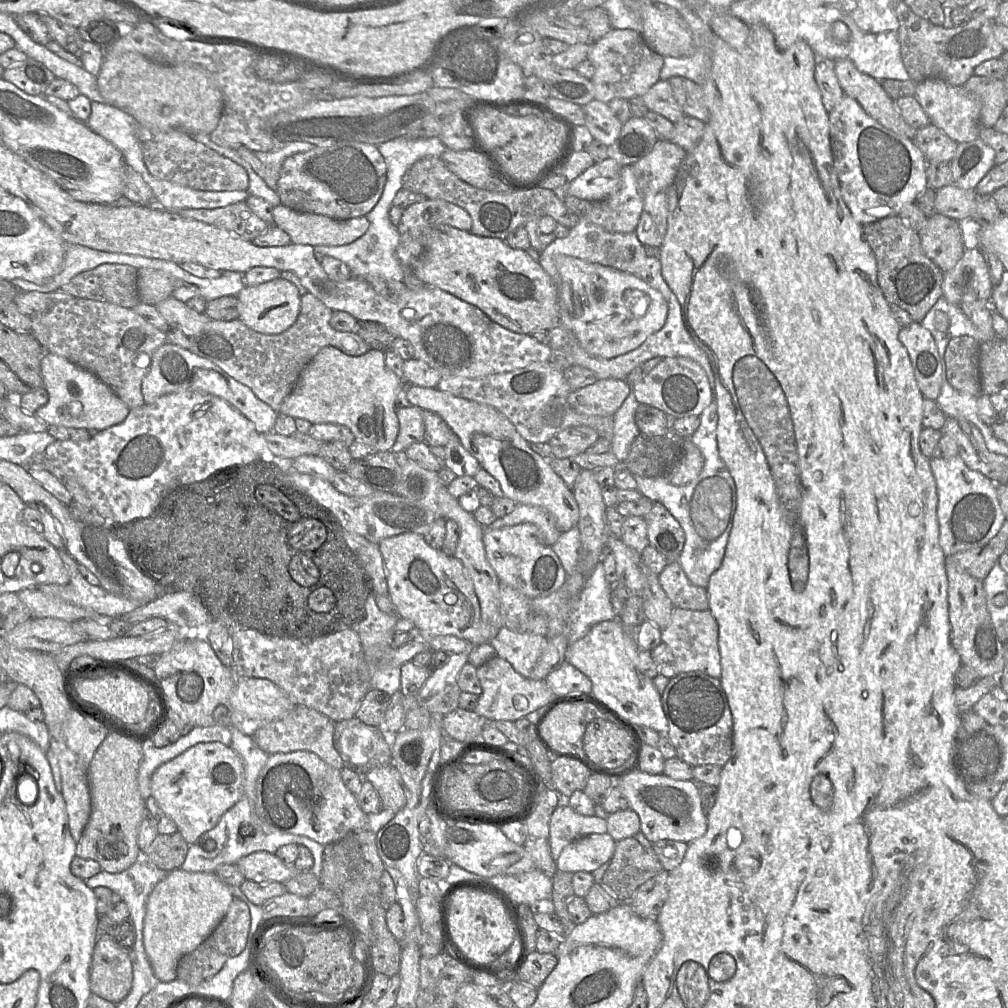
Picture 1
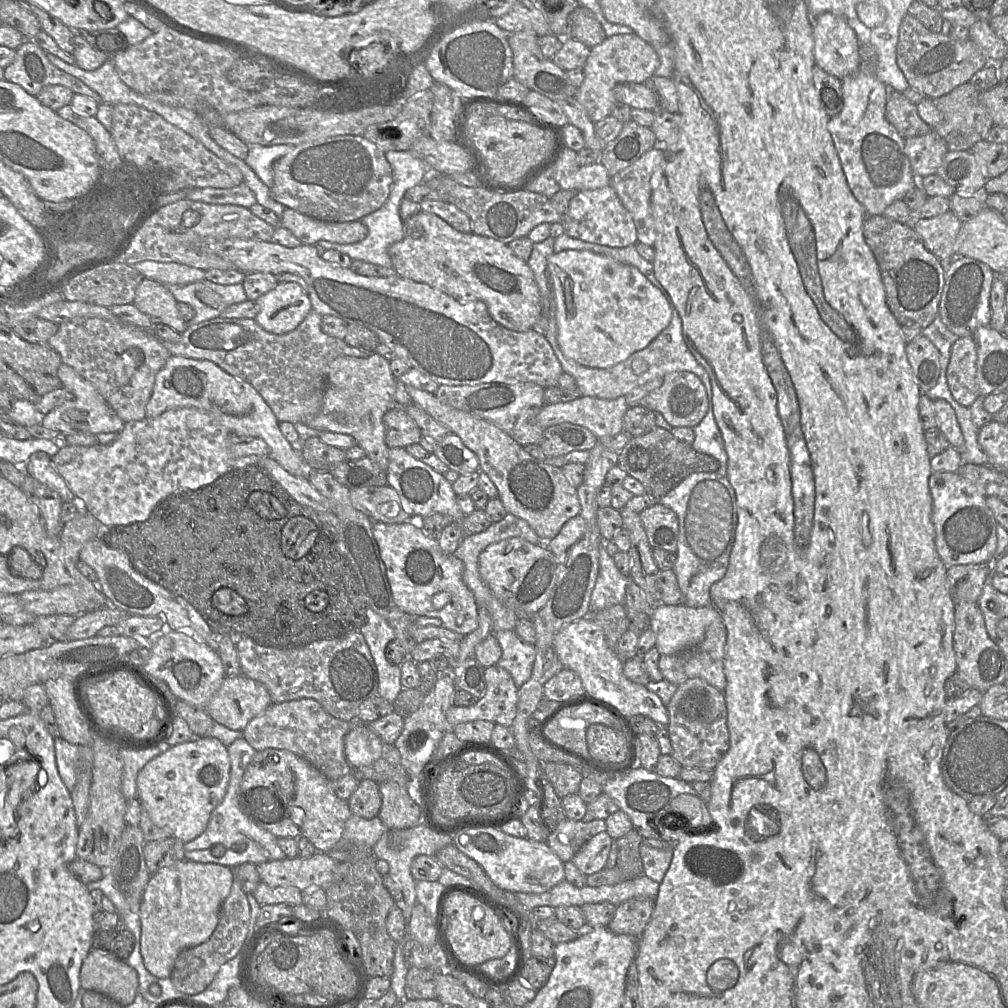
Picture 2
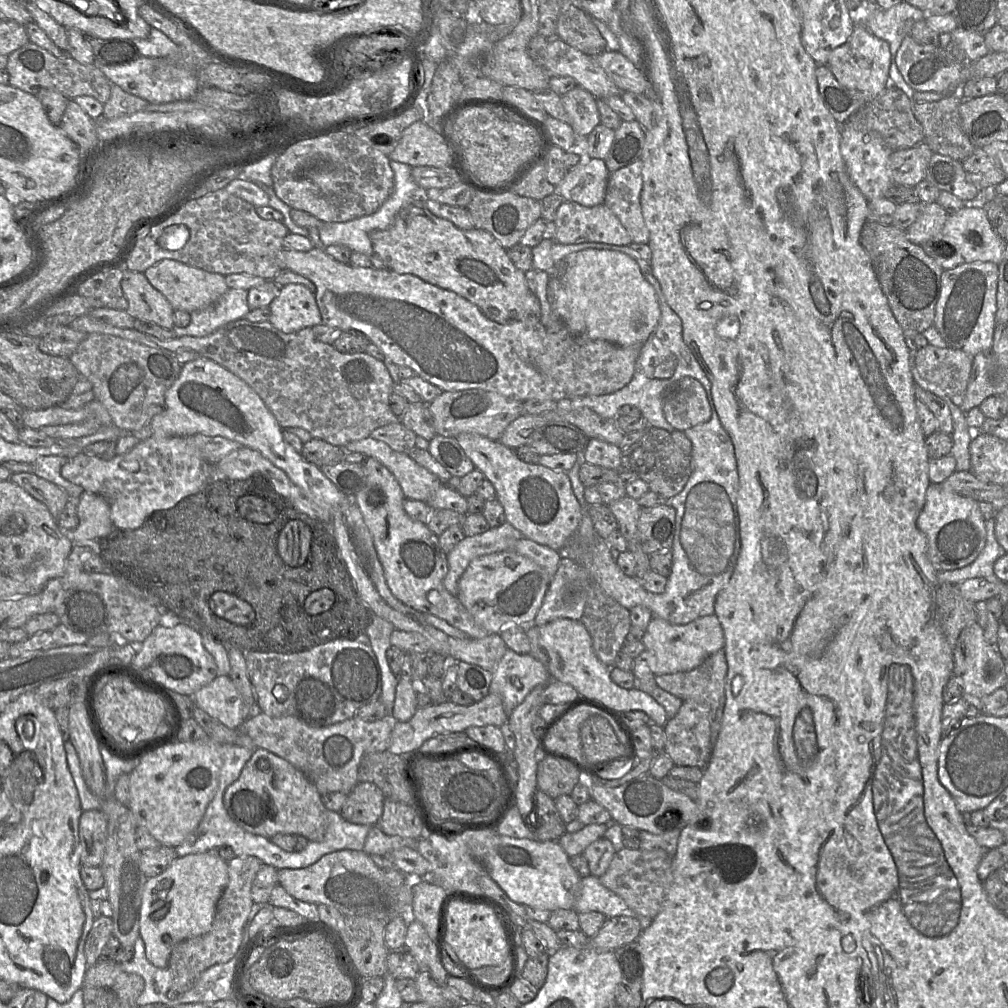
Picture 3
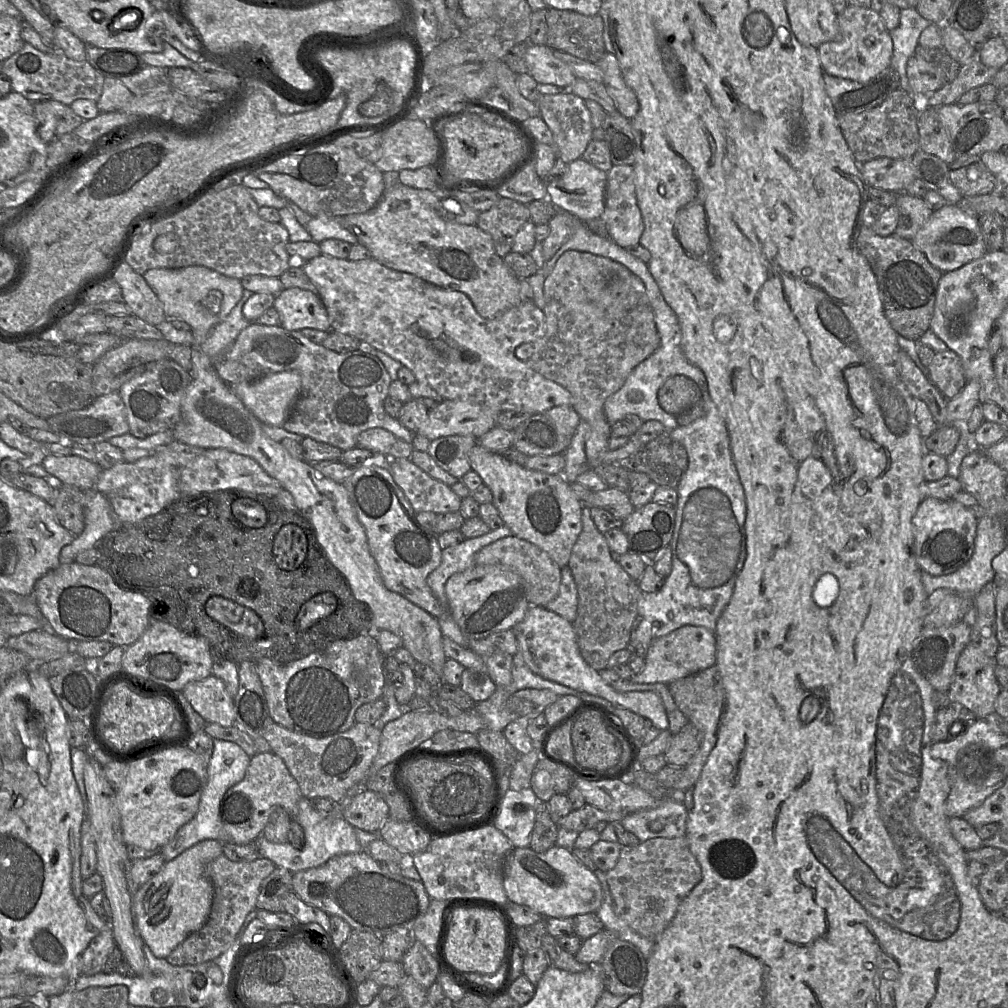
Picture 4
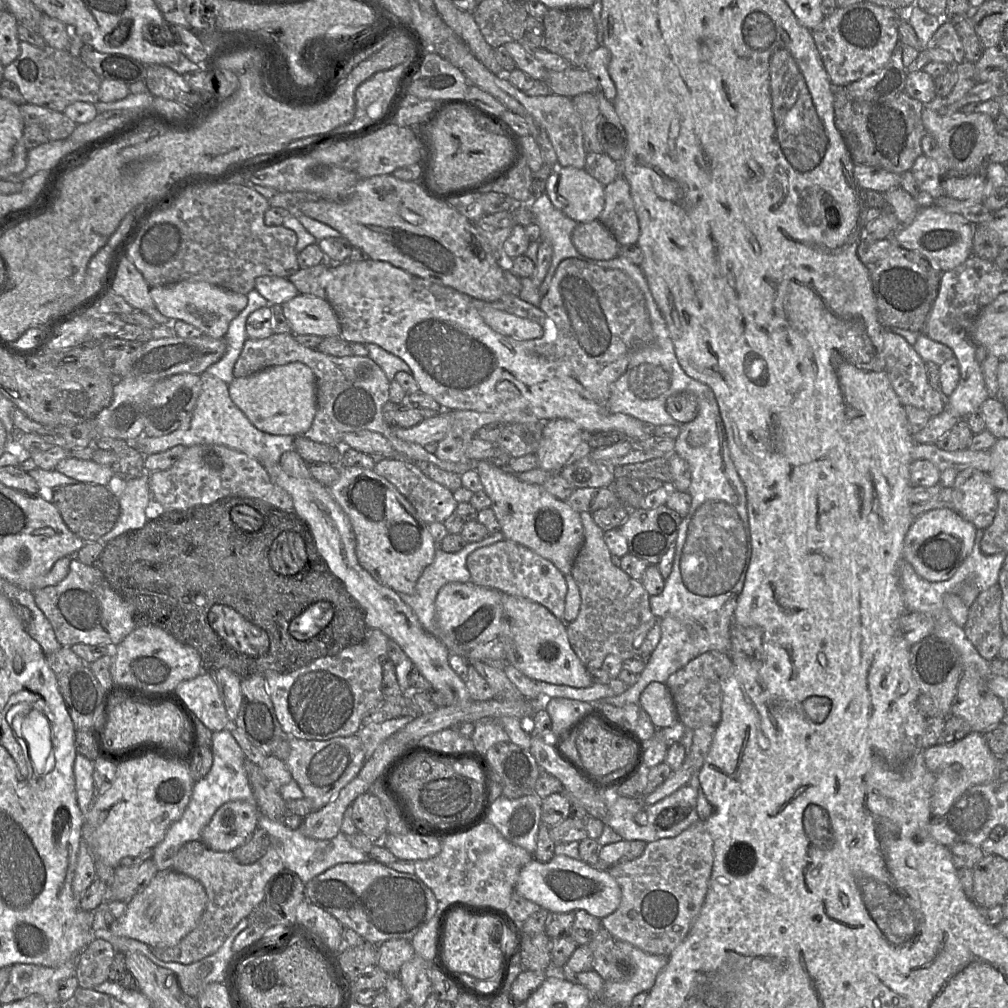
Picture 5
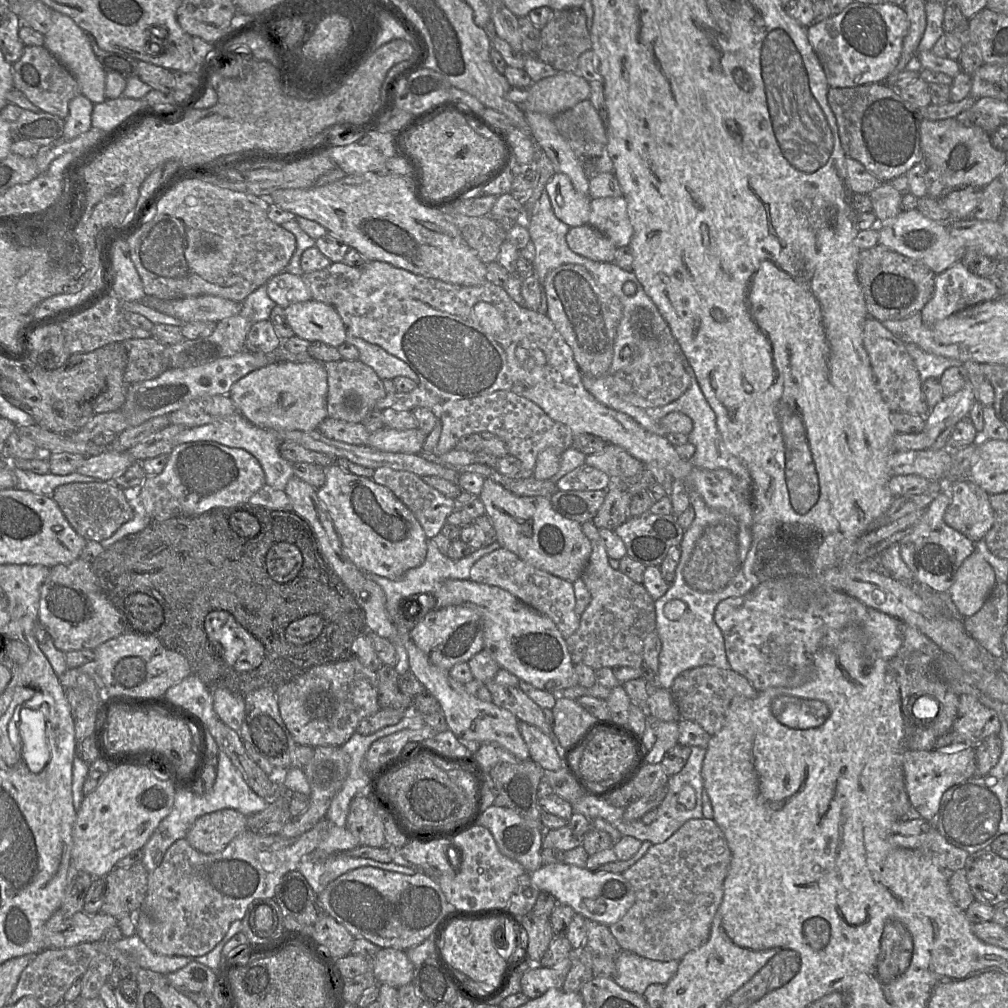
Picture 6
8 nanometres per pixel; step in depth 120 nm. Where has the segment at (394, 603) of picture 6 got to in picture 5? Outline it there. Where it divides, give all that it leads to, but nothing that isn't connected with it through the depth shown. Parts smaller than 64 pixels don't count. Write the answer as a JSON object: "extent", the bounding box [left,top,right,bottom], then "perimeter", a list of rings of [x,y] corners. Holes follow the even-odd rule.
{"extent":[399,531,505,637],"perimeter":[[[500,531],[496,534],[489,535],[479,542],[467,543],[460,551],[456,553],[447,553],[439,549],[435,550],[434,560],[428,565],[418,578],[413,594],[399,594],[403,602],[405,602],[414,612],[420,624],[425,631],[439,637],[439,628],[436,626],[435,600],[439,590],[450,582],[468,583],[471,581],[470,573],[466,567],[466,560],[470,553],[478,548],[494,544],[504,540],[505,537]]]}

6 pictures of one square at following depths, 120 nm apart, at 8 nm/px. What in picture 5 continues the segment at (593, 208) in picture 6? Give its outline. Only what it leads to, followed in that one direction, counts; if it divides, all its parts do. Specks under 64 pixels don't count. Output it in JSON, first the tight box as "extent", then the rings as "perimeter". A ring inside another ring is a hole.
{"extent":[598,174,640,245],"perimeter":[[[620,174],[605,186],[604,193],[605,204],[598,221],[611,231],[620,245],[637,243],[640,227],[628,181]]]}

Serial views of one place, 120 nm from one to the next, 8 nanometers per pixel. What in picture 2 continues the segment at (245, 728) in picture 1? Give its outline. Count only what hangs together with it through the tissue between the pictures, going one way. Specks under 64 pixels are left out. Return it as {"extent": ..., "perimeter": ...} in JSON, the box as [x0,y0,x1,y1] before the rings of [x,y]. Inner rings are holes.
{"extent":[206,674,273,731],"perimeter":[[[243,674],[226,676],[206,711],[219,724],[243,731],[248,723],[273,704],[267,688]]]}

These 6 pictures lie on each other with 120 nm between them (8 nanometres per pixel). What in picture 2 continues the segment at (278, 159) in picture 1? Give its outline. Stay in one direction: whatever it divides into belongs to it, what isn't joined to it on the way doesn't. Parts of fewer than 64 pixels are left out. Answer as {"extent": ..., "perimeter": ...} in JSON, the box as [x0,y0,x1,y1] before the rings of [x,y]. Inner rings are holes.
{"extent":[246,145,295,189],"perimeter":[[[249,145],[246,163],[255,171],[258,177],[271,189],[274,185],[274,163],[291,152],[295,145]]]}

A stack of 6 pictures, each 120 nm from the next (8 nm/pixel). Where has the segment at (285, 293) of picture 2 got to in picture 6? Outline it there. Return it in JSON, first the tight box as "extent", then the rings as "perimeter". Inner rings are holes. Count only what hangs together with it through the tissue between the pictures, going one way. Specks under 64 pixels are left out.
{"extent":[285,300,346,347],"perimeter":[[[309,300],[285,308],[289,325],[299,338],[338,347],[346,340],[346,327],[332,305]]]}

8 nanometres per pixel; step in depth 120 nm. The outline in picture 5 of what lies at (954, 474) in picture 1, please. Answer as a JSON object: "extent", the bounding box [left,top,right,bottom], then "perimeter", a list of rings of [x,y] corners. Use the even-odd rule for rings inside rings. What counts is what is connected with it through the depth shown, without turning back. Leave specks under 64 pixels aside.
{"extent":[903,508,976,582],"perimeter":[[[939,508],[930,510],[914,519],[909,528],[904,539],[903,560],[908,562],[920,577],[929,582],[946,581],[954,575],[959,566],[971,553],[976,531],[976,527],[971,522],[963,519],[952,509]]]}

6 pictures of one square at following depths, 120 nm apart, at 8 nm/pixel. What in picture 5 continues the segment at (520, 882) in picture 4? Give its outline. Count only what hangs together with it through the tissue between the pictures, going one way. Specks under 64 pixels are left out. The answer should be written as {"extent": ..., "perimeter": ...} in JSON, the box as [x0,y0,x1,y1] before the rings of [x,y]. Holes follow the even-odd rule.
{"extent":[515,855,621,919],"perimeter":[[[554,855],[548,862],[533,858],[520,871],[515,893],[536,903],[550,913],[585,910],[602,919],[613,913],[621,901],[621,890],[608,870],[599,870],[565,855]]]}

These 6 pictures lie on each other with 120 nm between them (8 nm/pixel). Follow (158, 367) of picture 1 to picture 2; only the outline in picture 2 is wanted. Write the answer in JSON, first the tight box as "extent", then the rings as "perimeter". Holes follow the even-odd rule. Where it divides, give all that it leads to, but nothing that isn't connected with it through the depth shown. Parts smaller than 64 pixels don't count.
{"extent":[146,355,310,478],"perimeter":[[[172,355],[156,375],[146,415],[147,418],[155,418],[168,410],[187,407],[197,408],[213,416],[232,435],[264,440],[269,446],[270,457],[289,473],[307,478],[310,468],[300,450],[284,437],[279,420],[251,384],[227,373],[211,361]]]}

